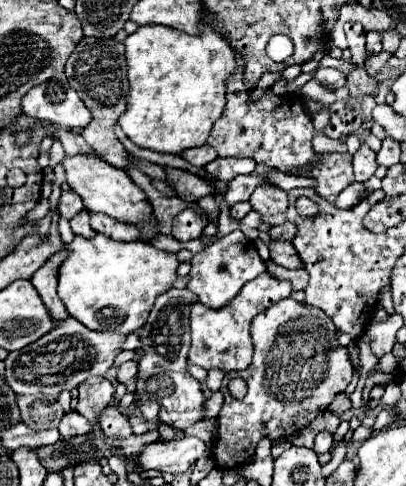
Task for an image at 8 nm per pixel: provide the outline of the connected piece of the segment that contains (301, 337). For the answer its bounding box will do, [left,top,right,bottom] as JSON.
[215,299,353,469]

